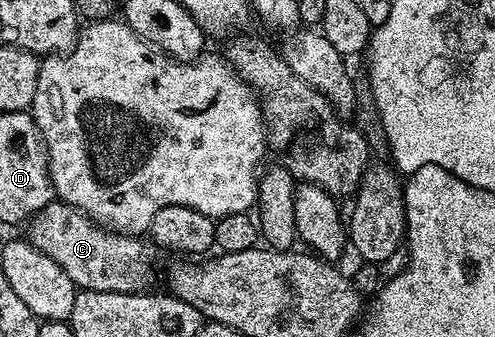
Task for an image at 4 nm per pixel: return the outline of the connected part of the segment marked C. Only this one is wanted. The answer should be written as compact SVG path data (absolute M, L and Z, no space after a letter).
M50 201L31 217L26 229L25 237L30 245L49 255L49 259L69 275L76 290L138 293L150 286L147 284L151 281L151 253L139 242L142 240L138 236L105 229L64 201Z

